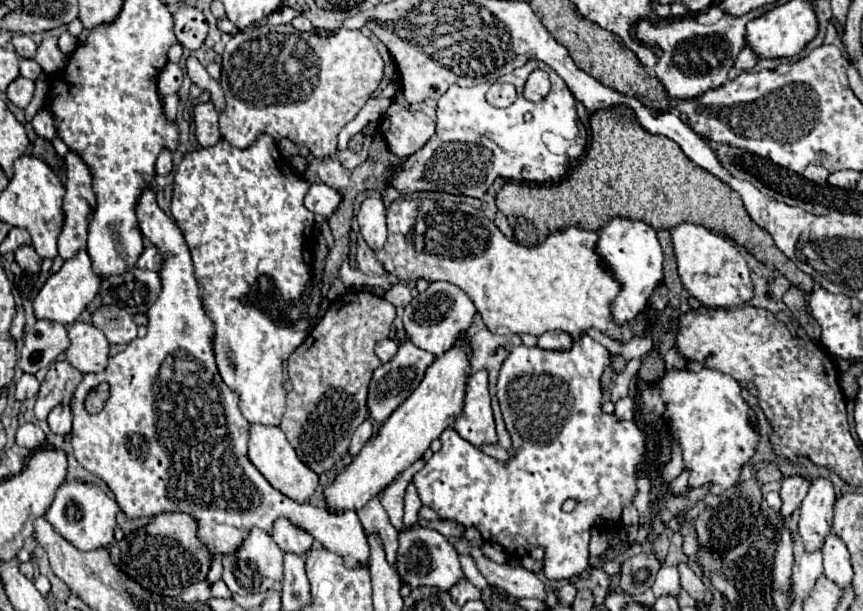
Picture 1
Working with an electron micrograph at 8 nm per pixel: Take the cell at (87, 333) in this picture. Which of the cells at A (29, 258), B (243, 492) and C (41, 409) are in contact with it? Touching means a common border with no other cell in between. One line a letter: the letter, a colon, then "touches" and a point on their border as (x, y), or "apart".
A: apart
B: touches (99, 372)
C: touches (73, 366)

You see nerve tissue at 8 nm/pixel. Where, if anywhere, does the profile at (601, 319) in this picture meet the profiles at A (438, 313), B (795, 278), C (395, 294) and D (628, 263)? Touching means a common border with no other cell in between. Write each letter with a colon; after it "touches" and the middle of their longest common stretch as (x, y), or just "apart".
A: touches (460, 288)
B: touches (553, 232)
C: touches (400, 281)
D: touches (618, 282)

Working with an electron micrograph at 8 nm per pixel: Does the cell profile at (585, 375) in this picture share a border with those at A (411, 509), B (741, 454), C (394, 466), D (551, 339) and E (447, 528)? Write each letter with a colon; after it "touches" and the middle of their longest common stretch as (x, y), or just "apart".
A: touches (417, 492)
B: touches (642, 423)
C: touches (443, 431)
D: touches (555, 350)
E: touches (454, 521)

